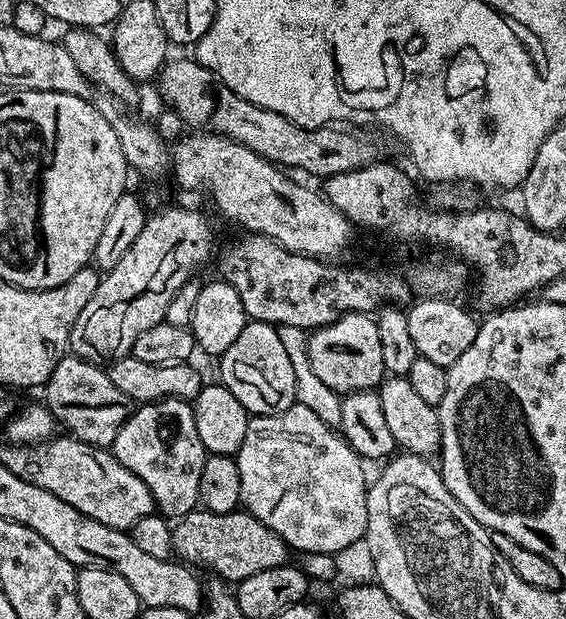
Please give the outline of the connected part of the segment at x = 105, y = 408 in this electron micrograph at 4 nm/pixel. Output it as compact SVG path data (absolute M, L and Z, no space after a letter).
M66 353L55 365L51 377L43 385L44 406L48 407L54 420L66 427L72 438L102 449L112 448L115 433L125 424L131 411L121 390L111 381L108 370L98 364L86 363L79 356Z

